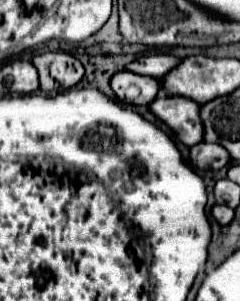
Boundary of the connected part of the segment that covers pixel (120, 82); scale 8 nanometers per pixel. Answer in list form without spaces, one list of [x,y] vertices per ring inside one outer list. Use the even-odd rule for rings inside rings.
[[[123,70],[111,78],[111,88],[115,90],[119,100],[141,106],[151,104],[157,98],[161,90],[161,80]]]

